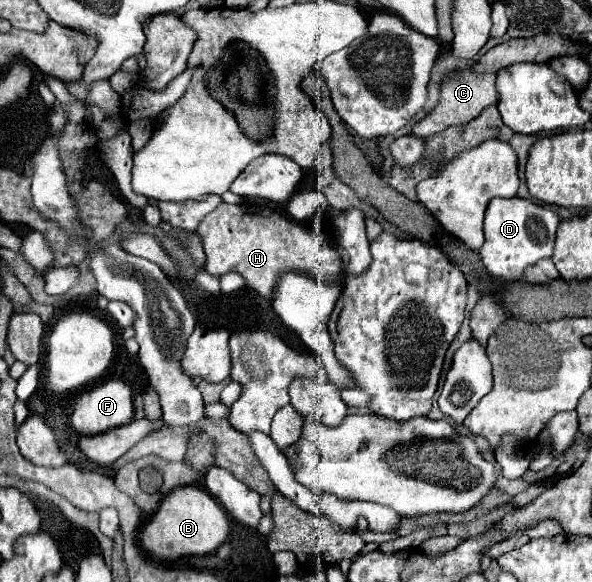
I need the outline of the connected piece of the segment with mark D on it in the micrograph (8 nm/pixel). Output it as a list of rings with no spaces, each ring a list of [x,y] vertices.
[[[495,197],[485,211],[485,243],[479,249],[487,271],[501,281],[519,281],[527,265],[543,257],[551,257],[555,245],[555,231],[559,225],[557,213],[521,197]]]

